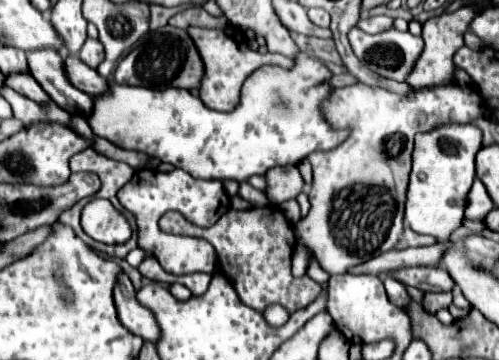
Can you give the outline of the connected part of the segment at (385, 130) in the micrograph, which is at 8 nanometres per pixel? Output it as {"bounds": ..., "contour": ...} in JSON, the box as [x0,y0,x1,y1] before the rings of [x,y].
{"bounds":[294,83,482,275],"contour":[[[354,83],[334,89],[322,101],[322,113],[334,129],[348,129],[350,135],[330,151],[308,155],[314,171],[308,195],[312,209],[294,225],[294,233],[296,241],[312,251],[324,271],[338,275],[396,247],[402,235],[414,135],[442,123],[478,119],[482,99],[474,89],[458,83],[412,89],[408,95]]]}

